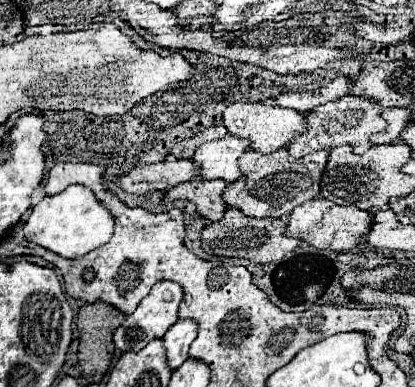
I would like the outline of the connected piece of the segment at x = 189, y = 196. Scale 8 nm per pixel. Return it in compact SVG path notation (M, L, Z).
M193 179L193 181L171 187L165 193L163 203L169 205L177 199L185 199L185 201L195 203L195 211L199 217L209 219L209 221L219 221L227 209L225 201L221 199L221 193L225 187L227 187L227 183L221 179L215 179L215 181Z

